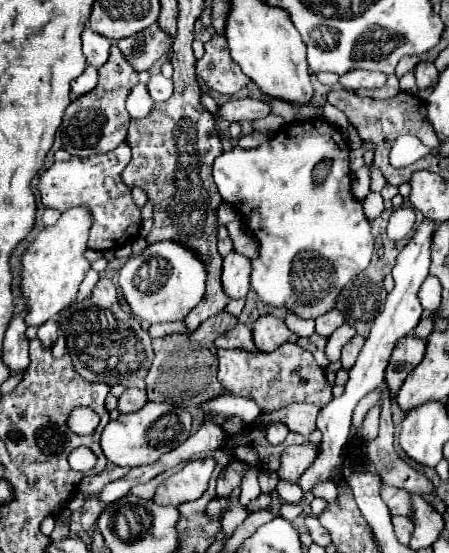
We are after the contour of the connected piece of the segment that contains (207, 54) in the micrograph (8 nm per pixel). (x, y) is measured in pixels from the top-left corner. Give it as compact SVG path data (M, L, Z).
M214 35L204 47L204 55L196 59L196 77L208 89L218 91L222 95L234 95L250 83L250 79L230 59L224 35Z

